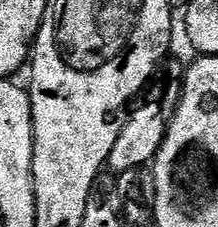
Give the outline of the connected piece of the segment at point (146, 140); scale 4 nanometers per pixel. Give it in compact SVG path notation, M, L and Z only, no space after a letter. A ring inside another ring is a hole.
M165 60L162 72L158 77L160 89L164 93L154 94L145 105L137 104L135 106L137 109L134 110L135 108L133 108L131 110L131 113L133 112L132 118L128 122L126 120L123 122L118 135L118 143L114 143L114 147L108 156L107 168L113 174L119 175L130 171L134 167L148 167L155 162L156 152L160 150L162 143L166 139L168 125L172 122L176 108L180 106L180 90L184 84L185 62L172 60Z

